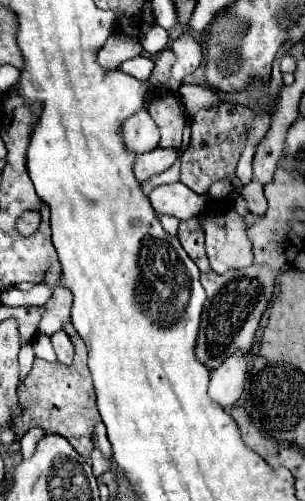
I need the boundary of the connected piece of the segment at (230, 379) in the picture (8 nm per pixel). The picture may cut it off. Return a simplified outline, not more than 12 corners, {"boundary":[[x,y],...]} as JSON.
{"boundary":[[249,352],[213,370],[209,396],[231,408],[243,394]]}

